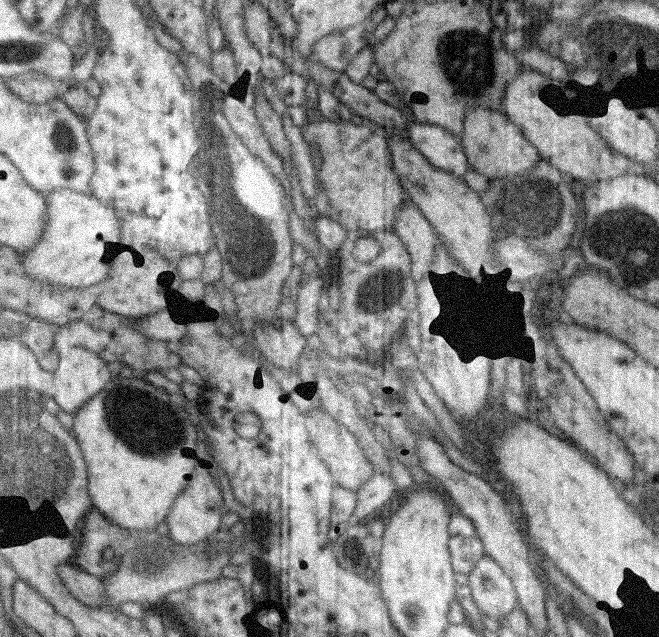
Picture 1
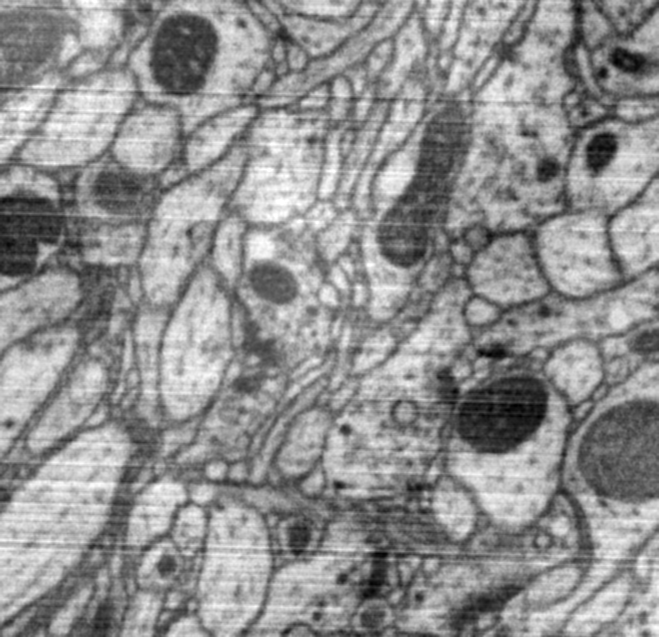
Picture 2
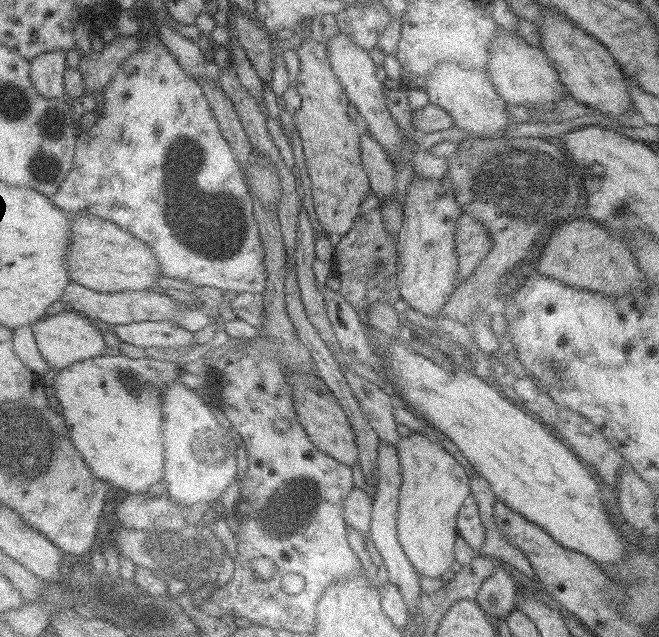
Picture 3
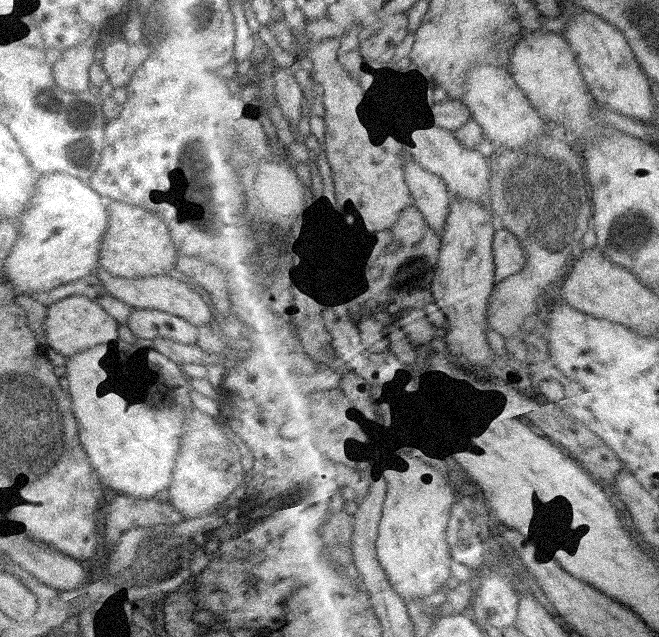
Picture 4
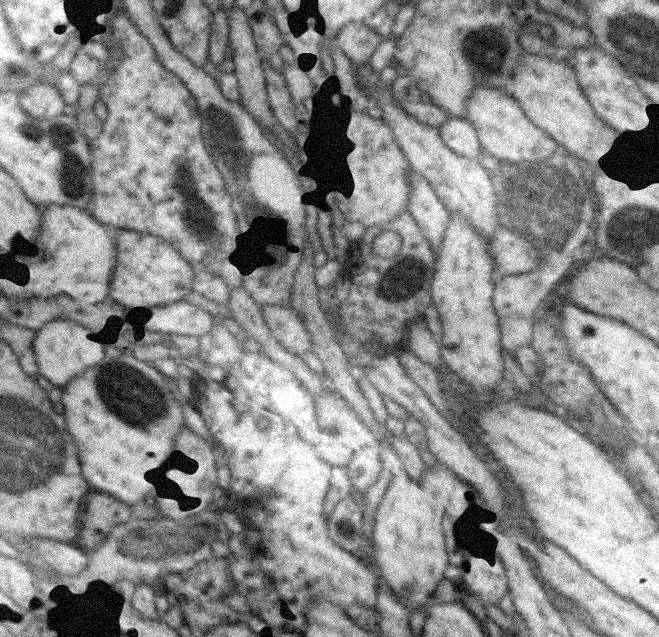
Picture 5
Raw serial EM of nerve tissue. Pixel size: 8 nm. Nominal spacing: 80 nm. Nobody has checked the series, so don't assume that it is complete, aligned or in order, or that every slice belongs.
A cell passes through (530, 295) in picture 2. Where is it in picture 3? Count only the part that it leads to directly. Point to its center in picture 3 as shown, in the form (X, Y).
(103, 259)

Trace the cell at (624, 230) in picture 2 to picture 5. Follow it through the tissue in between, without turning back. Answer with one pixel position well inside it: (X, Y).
(9, 225)

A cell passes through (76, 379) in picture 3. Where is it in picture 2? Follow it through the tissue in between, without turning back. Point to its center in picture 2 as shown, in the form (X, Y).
(508, 437)

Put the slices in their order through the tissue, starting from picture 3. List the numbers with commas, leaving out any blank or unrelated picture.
3, 4, 5, 1, 2

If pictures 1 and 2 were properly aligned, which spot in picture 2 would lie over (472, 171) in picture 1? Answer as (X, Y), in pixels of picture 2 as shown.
(179, 158)

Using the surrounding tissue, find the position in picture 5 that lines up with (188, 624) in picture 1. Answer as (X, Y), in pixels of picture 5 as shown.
(182, 603)

